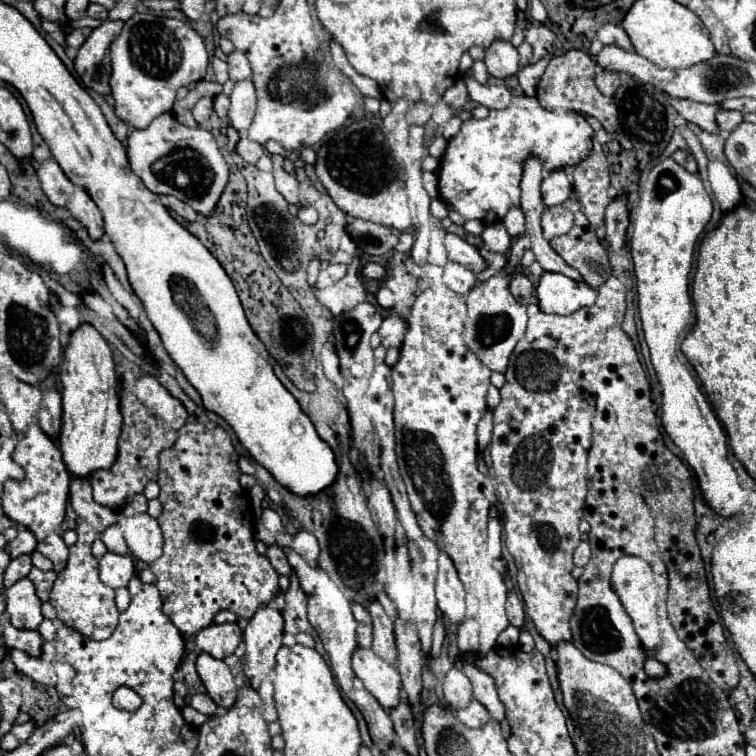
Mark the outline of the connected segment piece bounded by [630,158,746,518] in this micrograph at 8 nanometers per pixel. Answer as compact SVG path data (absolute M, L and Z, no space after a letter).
M672 158L660 162L650 174L640 192L640 204L632 212L632 260L634 260L634 274L636 274L636 290L638 290L638 312L642 320L644 340L650 348L650 360L662 386L662 426L672 438L672 442L682 450L684 460L696 474L698 486L702 490L704 502L722 518L736 516L740 508L746 504L746 490L740 484L740 478L728 460L728 440L720 420L716 418L712 406L700 392L700 384L692 370L680 360L680 344L684 340L693 317L692 298L690 298L690 270L694 248L700 234L706 230L712 218L712 198L704 190L700 176L686 172L678 166Z

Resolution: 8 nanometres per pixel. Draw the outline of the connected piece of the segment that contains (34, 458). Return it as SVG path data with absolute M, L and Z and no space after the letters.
M32 424L24 434L18 436L18 448L14 452L14 460L24 468L26 478L24 482L4 484L2 510L12 522L28 528L36 536L36 540L42 542L42 538L46 538L46 534L56 530L64 520L72 474L64 464L60 450L36 424Z

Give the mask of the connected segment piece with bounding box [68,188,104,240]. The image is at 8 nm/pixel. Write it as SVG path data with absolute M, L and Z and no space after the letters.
M76 188L70 204L68 204L68 210L72 212L72 216L86 228L88 236L92 240L100 240L104 236L104 228L102 228L102 216L100 216L100 210L96 208L96 204L90 200L90 196Z

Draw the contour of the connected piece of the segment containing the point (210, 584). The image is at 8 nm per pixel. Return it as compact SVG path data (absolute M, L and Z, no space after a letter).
M186 422L178 430L176 444L160 454L158 500L162 502L162 514L158 516L158 526L164 532L164 554L152 562L150 568L156 574L162 612L182 634L194 636L198 630L210 626L218 610L232 610L238 616L250 618L254 610L268 604L278 590L278 572L270 566L268 558L260 556L254 548L250 506L238 478L238 454L228 432L220 426Z

